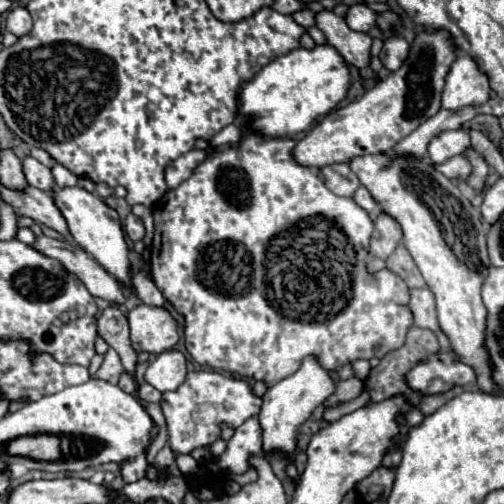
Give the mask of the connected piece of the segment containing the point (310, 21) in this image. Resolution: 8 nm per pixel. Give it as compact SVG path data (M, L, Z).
M308 9L297 11L293 14L295 21L306 29L316 24L315 16L316 13Z

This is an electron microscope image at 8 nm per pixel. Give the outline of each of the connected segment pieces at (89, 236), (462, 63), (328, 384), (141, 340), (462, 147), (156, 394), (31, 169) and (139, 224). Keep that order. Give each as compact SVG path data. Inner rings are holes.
M67 187L67 189L53 191L53 199L55 199L59 211L63 213L63 217L67 219L67 227L69 227L73 239L89 255L93 255L95 261L107 273L111 273L121 285L127 285L129 277L131 277L131 261L129 261L129 247L125 243L125 235L123 235L117 211L111 209L109 205L105 205L103 199L99 199L97 195L93 195L81 187Z
M457 55L453 61L441 95L441 109L463 109L463 107L479 107L489 101L489 79L477 69L475 61L469 55Z
M307 357L299 371L295 371L291 377L279 381L267 393L263 395L261 413L257 415L261 429L263 429L263 451L265 453L285 453L291 455L297 447L297 435L299 427L309 419L315 407L319 407L331 393L335 391L333 379L329 377L329 371L321 369L321 365L315 361L315 357Z
M139 305L127 315L127 319L131 329L131 347L137 353L147 351L159 355L173 349L179 341L177 321L167 309Z
M459 127L453 131L445 131L441 135L437 135L431 143L429 143L429 159L433 163L445 163L455 155L461 155L469 149L471 139L469 139L469 129Z
M143 383L139 385L139 397L145 399L145 401L153 401L153 403L159 403L161 401L161 391L157 391L155 387L151 387L149 383Z
M33 157L23 159L23 171L25 171L25 177L31 187L47 191L47 193L55 189L55 177L53 177L51 169L45 167L43 163L39 163L37 159L33 159Z
M129 213L129 215L127 215L127 219L125 219L125 231L127 231L129 239L133 239L133 241L143 239L143 235L145 235L143 221L141 221L139 217L135 217L133 213Z

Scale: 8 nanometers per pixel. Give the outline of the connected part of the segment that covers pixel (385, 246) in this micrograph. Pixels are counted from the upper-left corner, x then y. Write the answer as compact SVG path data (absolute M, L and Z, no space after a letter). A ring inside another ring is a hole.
M381 211L381 215L375 221L375 233L371 237L369 253L375 257L389 257L389 253L401 243L401 237L401 225L391 215Z

